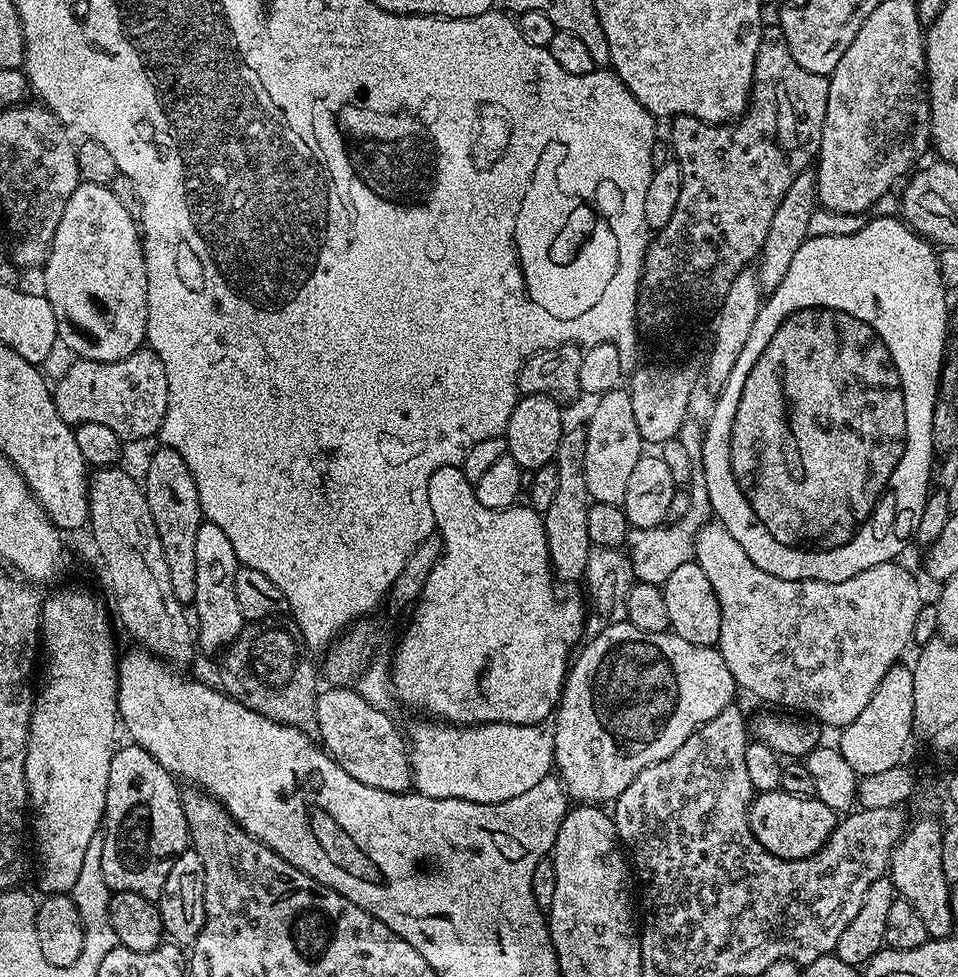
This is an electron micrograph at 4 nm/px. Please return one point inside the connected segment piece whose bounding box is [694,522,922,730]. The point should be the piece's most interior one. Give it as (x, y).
(819, 649)

